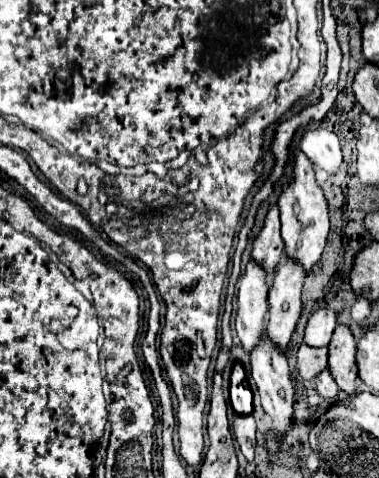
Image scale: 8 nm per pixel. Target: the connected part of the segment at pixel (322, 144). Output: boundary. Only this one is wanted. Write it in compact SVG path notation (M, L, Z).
M309 129L301 137L301 151L311 159L313 165L325 169L327 173L335 173L341 165L341 147L339 137L327 129Z

